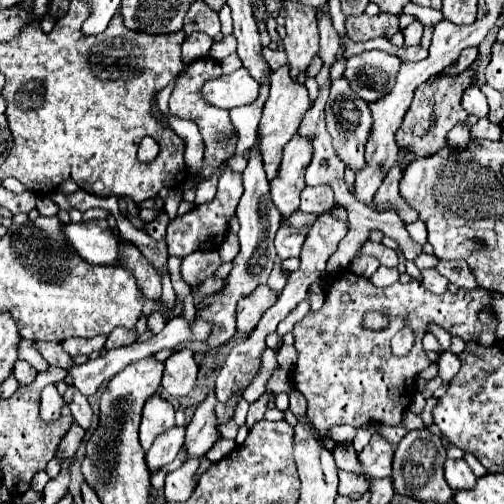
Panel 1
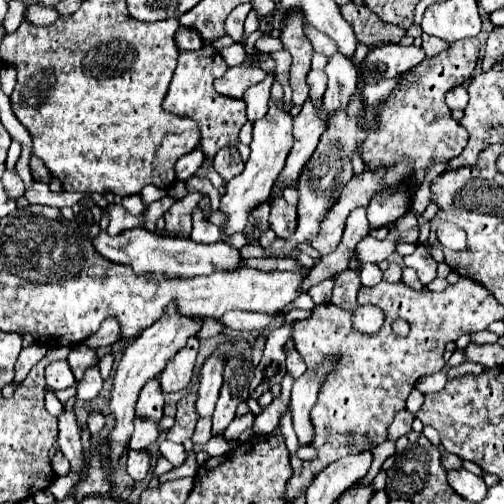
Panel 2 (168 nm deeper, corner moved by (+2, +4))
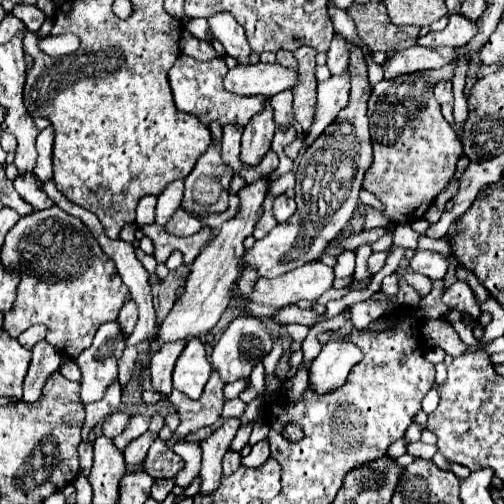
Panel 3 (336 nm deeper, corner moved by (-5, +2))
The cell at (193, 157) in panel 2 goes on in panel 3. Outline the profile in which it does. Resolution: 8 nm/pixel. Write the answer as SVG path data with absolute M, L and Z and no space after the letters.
M178 180L162 190L162 194L158 196L158 204L156 204L156 224L166 226L168 220L172 218L172 214L180 208L182 188L184 188L184 182Z

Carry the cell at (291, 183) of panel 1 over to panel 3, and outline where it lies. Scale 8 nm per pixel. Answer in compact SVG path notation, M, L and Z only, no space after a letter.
M348 70L330 76L324 82L318 82L318 104L316 104L316 116L312 122L312 130L306 134L306 142L314 142L326 126L334 122L338 112L348 106L350 100L350 74Z

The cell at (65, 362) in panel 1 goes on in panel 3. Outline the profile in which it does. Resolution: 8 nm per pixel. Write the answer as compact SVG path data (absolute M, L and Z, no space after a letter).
M106 322L98 328L94 342L76 364L82 370L82 402L102 400L106 388L118 378L118 360L126 348L126 334L118 322Z

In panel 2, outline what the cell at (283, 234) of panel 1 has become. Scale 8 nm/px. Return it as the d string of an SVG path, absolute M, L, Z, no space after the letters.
M283 196L273 200L273 208L271 208L271 230L277 234L277 238L281 240L289 240L289 236L295 232L297 228L297 206L291 206L285 202Z

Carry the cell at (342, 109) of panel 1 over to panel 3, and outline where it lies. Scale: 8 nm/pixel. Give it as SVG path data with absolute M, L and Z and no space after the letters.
M336 32L328 50L328 68L332 74L342 74L348 68L348 44L344 42L344 38Z

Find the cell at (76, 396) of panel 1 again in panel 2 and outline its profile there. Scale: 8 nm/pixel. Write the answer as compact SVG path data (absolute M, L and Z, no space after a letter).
M91 412L87 418L87 428L91 434L97 434L105 426L105 418L99 412Z

